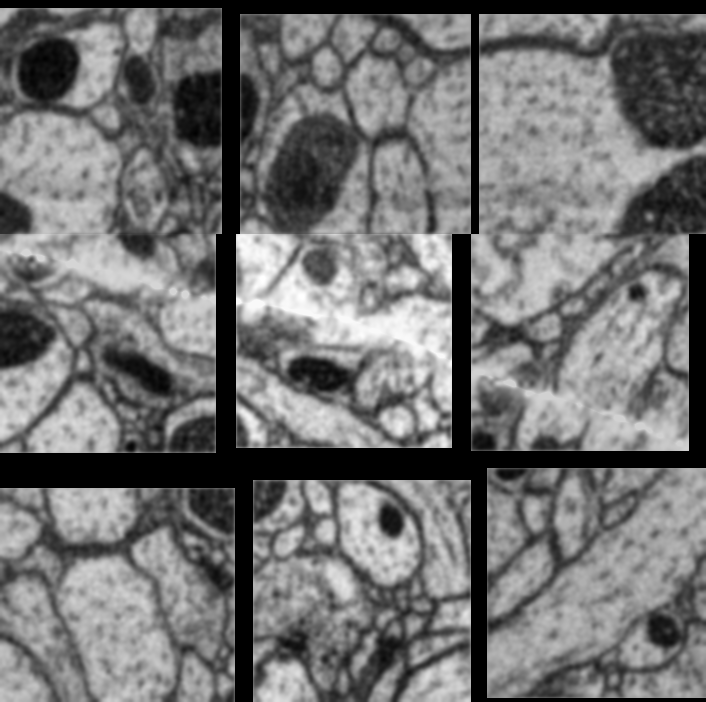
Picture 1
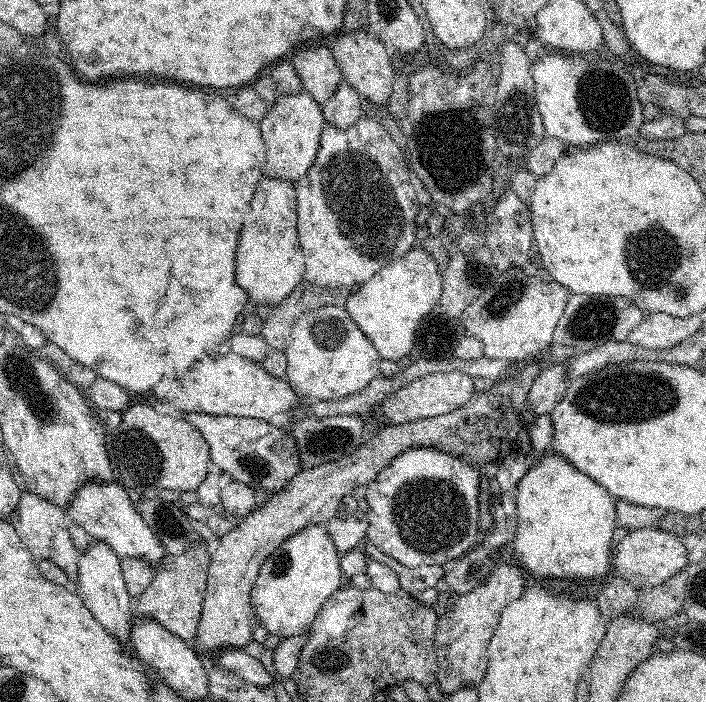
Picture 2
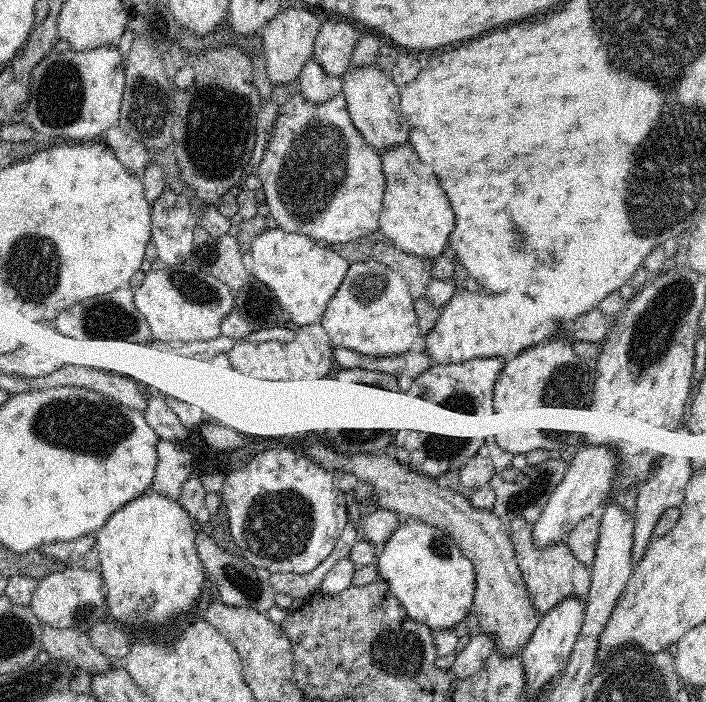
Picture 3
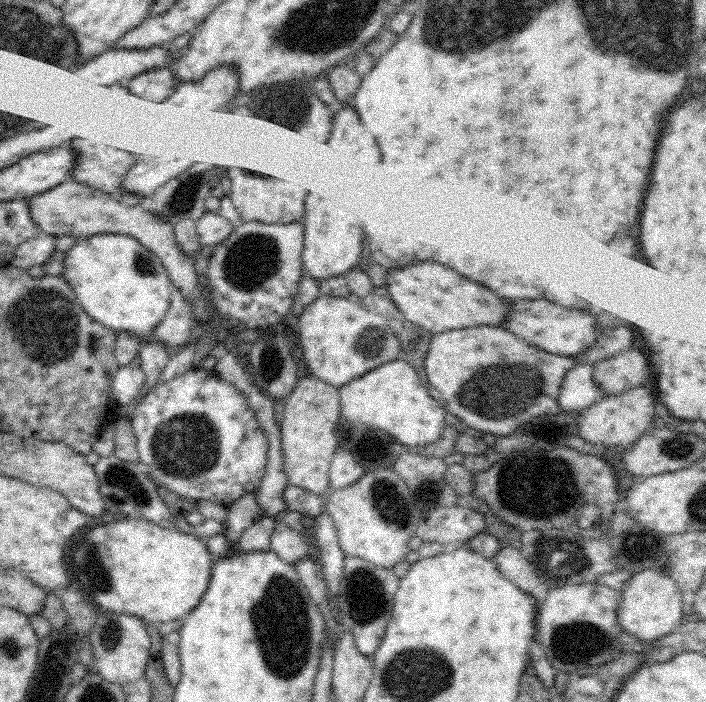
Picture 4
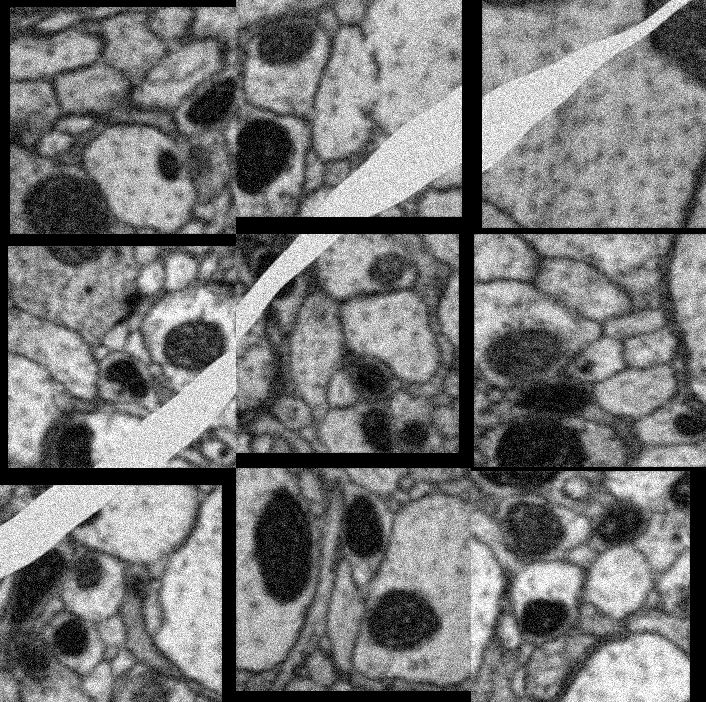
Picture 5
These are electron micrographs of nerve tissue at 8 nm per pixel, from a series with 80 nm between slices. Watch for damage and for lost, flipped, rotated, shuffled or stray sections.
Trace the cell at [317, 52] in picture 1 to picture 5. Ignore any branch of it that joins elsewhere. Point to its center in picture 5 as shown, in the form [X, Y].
[602, 359]

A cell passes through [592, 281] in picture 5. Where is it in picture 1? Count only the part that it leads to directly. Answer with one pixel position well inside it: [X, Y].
[374, 86]

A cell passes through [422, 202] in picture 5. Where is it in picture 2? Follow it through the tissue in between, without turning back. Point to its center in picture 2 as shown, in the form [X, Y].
[271, 263]

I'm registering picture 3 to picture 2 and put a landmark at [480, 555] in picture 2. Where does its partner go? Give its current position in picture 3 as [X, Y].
[232, 572]

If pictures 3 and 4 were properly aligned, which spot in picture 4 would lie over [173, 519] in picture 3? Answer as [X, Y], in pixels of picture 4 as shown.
[195, 551]

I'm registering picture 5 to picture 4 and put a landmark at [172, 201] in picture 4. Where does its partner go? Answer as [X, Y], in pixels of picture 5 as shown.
[206, 106]

